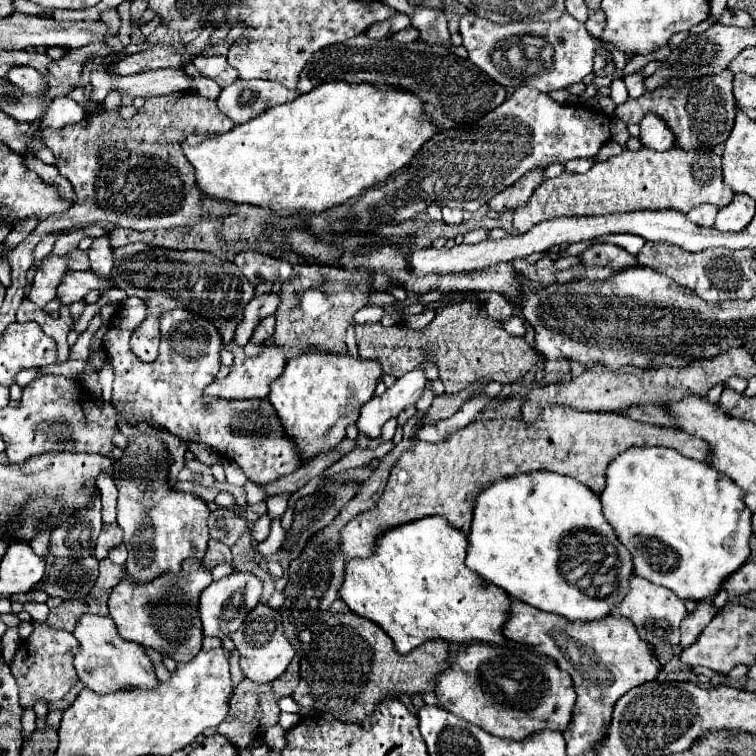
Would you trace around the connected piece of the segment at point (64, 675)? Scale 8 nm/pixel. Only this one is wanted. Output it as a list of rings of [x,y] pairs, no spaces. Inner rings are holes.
[[[31,621],[31,623],[33,623],[33,633],[29,635],[27,641],[19,645],[11,665],[11,673],[19,685],[19,699],[23,707],[33,707],[37,699],[59,701],[77,681],[71,657],[71,647],[77,645],[75,637],[69,631],[53,629],[49,623],[41,621]]]

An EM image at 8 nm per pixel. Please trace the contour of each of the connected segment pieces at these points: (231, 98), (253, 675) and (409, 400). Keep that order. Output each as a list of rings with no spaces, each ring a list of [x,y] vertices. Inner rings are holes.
[[[237,79],[221,91],[217,97],[217,107],[235,123],[245,123],[269,107],[293,101],[297,95],[299,91],[285,89],[275,81]]]
[[[259,603],[247,617],[245,623],[241,625],[241,629],[237,629],[231,635],[235,647],[239,649],[241,655],[241,671],[247,679],[255,681],[255,683],[271,683],[277,677],[281,677],[287,667],[291,665],[293,657],[295,657],[295,647],[289,643],[289,639],[283,633],[283,625],[281,625],[281,615],[277,609],[271,609],[269,605]]]
[[[429,353],[413,371],[399,377],[393,387],[389,387],[381,397],[373,397],[361,409],[357,419],[357,427],[361,433],[377,439],[381,435],[381,427],[387,419],[397,417],[405,407],[415,405],[425,389],[425,365],[435,365],[435,357]]]

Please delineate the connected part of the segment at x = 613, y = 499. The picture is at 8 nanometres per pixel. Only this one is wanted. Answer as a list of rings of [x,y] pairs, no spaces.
[[[633,447],[633,449],[627,449],[625,453],[619,453],[607,467],[605,471],[605,489],[603,493],[599,495],[601,499],[601,505],[603,505],[603,515],[605,519],[613,525],[615,533],[617,533],[617,539],[631,551],[633,555],[633,565],[635,565],[635,575],[655,583],[655,585],[661,585],[661,587],[667,587],[671,591],[675,591],[681,599],[693,599],[693,601],[701,601],[701,599],[711,599],[723,585],[723,581],[733,575],[751,555],[751,549],[749,549],[749,537],[751,537],[751,511],[747,509],[747,505],[743,503],[743,497],[745,497],[745,491],[731,479],[731,477],[725,477],[723,473],[719,473],[717,469],[713,469],[709,463],[703,463],[703,461],[693,461],[673,449],[665,449],[665,447]]]

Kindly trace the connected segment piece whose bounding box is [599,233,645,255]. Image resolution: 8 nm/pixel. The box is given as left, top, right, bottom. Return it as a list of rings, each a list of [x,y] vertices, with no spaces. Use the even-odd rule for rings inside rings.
[[[629,233],[605,235],[605,237],[601,237],[599,241],[613,243],[613,245],[619,245],[619,247],[623,247],[627,253],[631,253],[631,255],[637,255],[637,253],[641,251],[641,247],[645,245],[645,239],[641,239],[641,237],[637,237],[637,235],[629,235]]]

